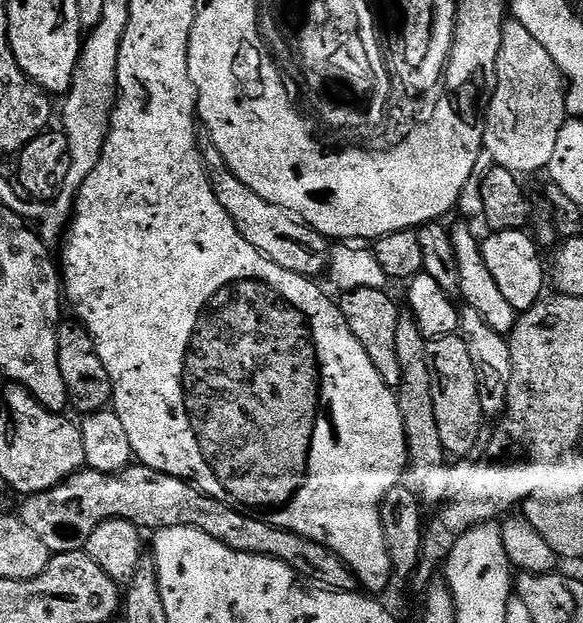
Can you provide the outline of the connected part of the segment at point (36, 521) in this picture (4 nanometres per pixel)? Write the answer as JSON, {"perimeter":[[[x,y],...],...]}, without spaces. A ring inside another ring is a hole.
{"perimeter":[[[142,465],[126,467],[118,475],[84,469],[71,475],[61,486],[28,496],[23,503],[22,509],[19,509],[20,519],[33,533],[37,533],[54,554],[84,550],[89,537],[99,525],[108,520],[128,519],[135,527],[148,527],[151,533],[161,531],[164,527],[199,529],[201,533],[229,545],[229,549],[237,553],[273,557],[289,565],[300,580],[320,591],[352,593],[357,587],[355,574],[345,565],[345,561],[341,561],[341,557],[337,557],[337,553],[325,545],[242,515],[237,509],[209,497],[184,479]]]}

